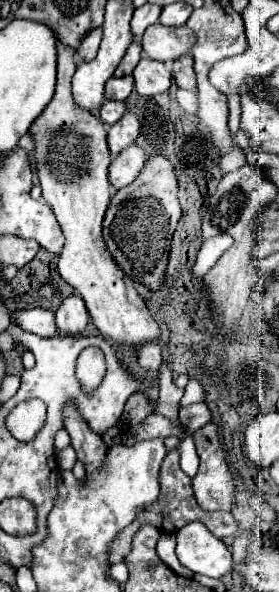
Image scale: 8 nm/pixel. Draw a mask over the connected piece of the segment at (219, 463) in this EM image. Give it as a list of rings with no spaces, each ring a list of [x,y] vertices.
[[[211,420],[207,422],[203,428],[199,428],[195,434],[193,434],[193,440],[195,440],[195,446],[197,446],[197,454],[199,454],[199,472],[195,474],[193,478],[193,490],[195,490],[195,498],[197,498],[197,504],[203,508],[203,510],[209,510],[209,512],[215,512],[215,510],[233,510],[235,504],[237,504],[237,498],[239,498],[239,490],[237,490],[237,484],[235,484],[235,478],[227,466],[227,460],[225,460],[225,452],[223,452],[223,446],[221,446],[221,440],[219,440],[219,432],[217,432],[217,424]]]

